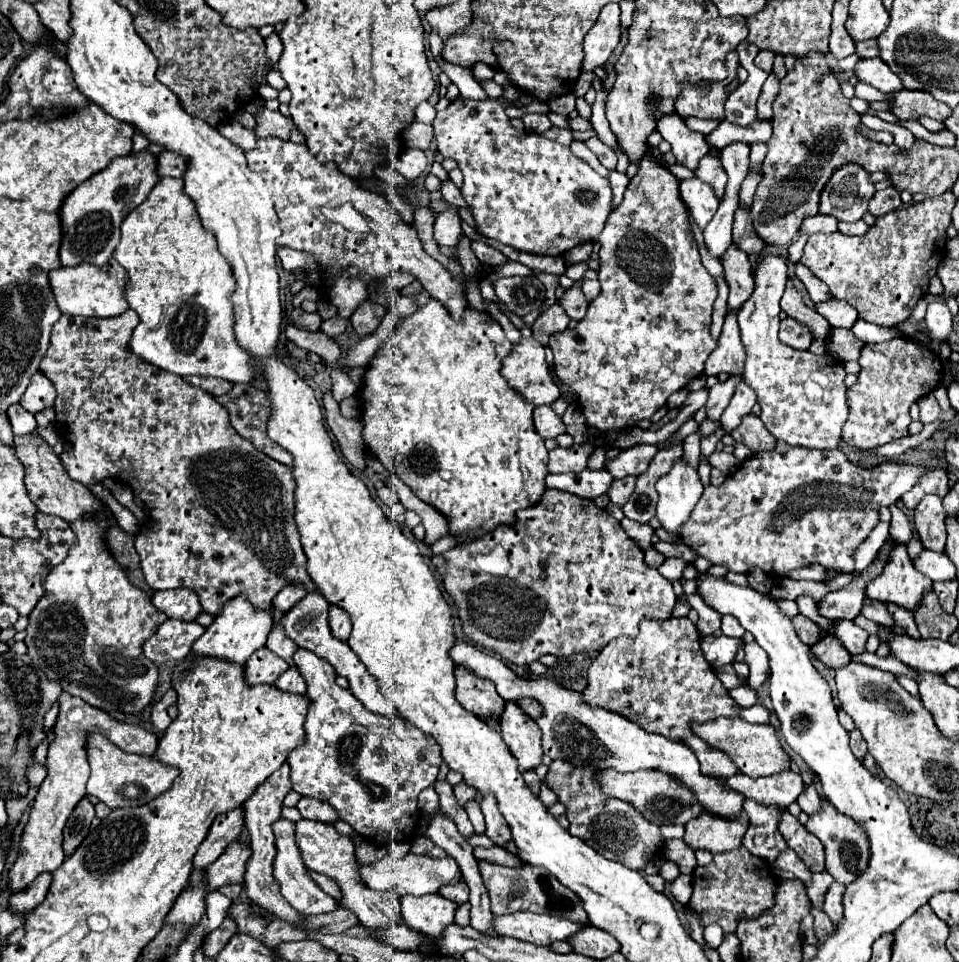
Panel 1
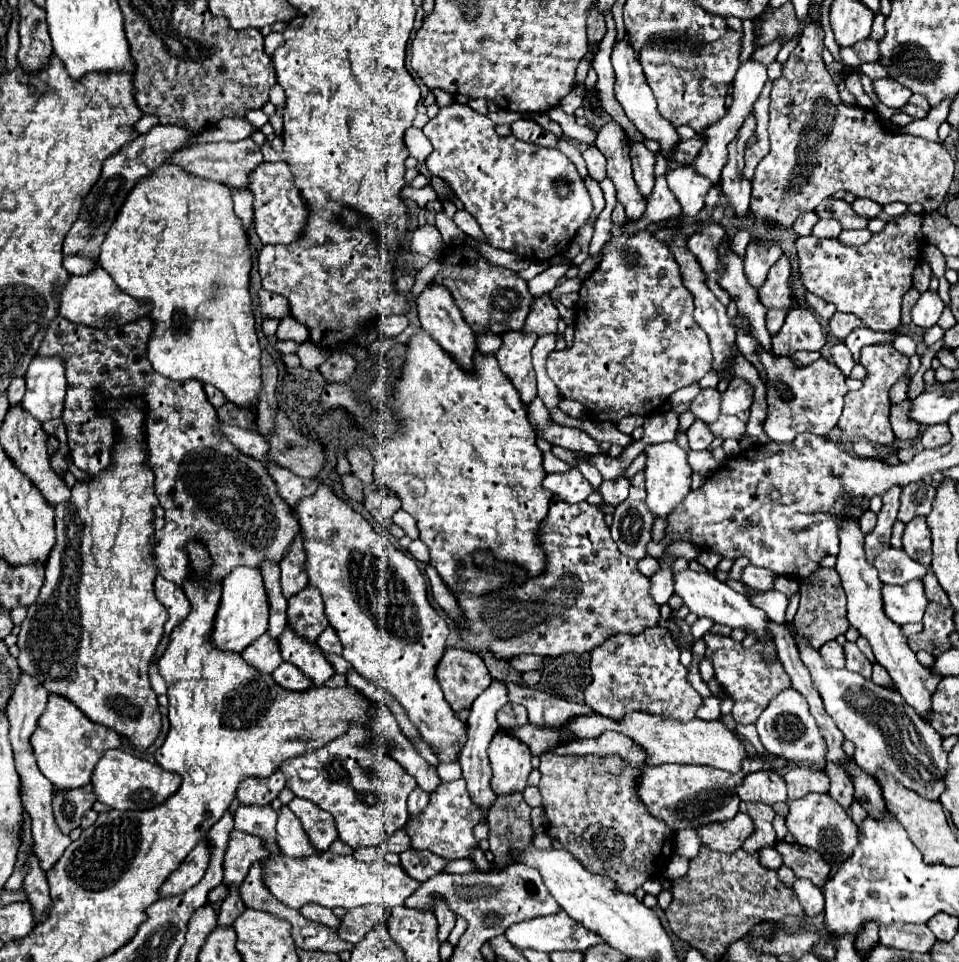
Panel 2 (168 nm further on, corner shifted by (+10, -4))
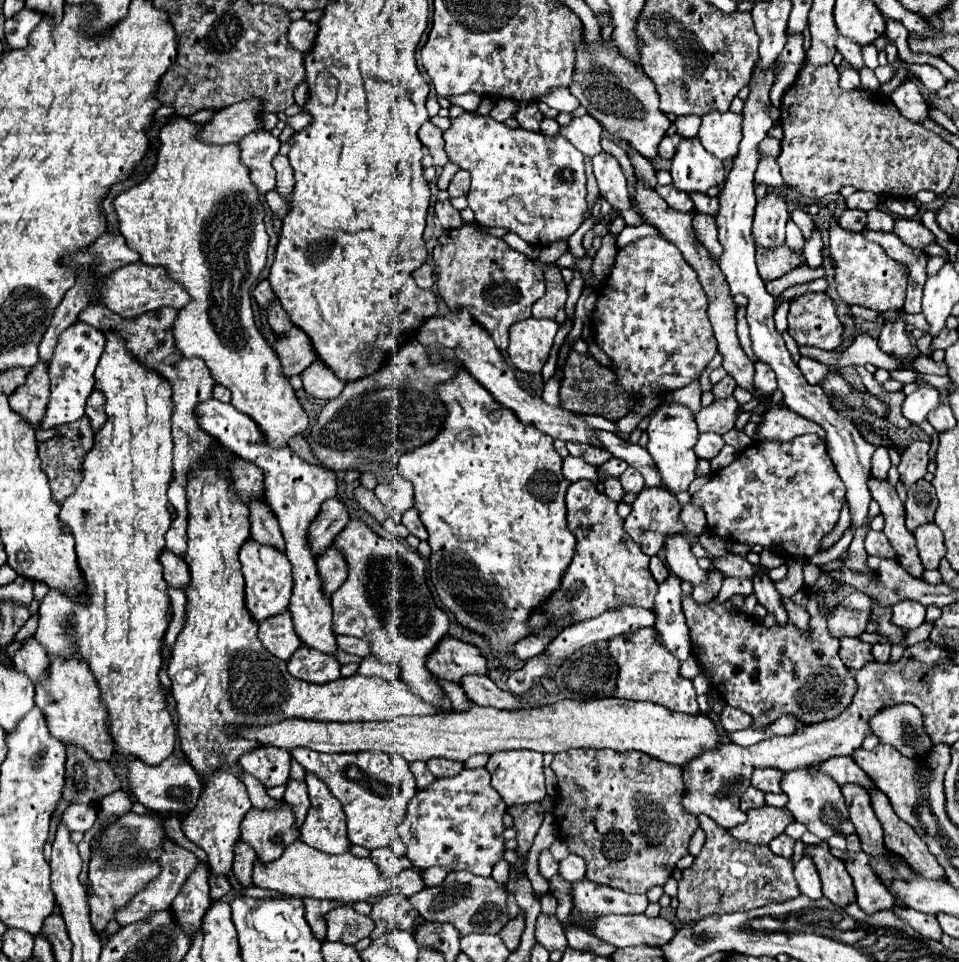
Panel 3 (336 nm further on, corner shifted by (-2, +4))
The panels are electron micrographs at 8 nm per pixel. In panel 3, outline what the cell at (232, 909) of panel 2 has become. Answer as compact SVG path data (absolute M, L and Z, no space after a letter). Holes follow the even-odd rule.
M239 842L237 850L235 850L235 862L233 862L233 874L239 882L241 888L249 888L253 886L251 874L253 874L253 862L255 862L255 852L249 844Z

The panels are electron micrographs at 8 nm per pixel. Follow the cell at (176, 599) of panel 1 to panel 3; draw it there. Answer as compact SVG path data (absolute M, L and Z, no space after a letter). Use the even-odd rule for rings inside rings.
M163 550L161 564L163 564L163 578L167 580L169 586L179 588L179 590L185 590L189 586L191 576L189 576L189 568L187 568L183 558L175 556L169 550Z

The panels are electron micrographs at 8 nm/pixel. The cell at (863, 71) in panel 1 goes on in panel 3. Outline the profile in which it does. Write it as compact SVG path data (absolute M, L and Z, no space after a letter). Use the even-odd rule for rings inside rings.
M913 80L901 82L899 88L891 94L891 100L899 108L899 112L911 122L921 122L927 116L927 104L921 96L919 86Z

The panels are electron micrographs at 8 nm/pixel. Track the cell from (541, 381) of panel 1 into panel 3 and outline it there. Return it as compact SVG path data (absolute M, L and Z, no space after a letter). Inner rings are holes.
M527 318L513 324L507 348L511 362L521 372L539 374L553 348L557 328L559 326L555 324L555 320L537 320L537 318Z

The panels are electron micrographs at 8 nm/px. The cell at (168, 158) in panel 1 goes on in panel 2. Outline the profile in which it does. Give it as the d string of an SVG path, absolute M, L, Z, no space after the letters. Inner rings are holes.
M247 138L239 142L215 142L215 144L195 144L177 152L177 156L169 158L171 164L181 164L185 170L191 170L195 176L209 178L231 188L249 188L249 174L263 162L263 154L259 146Z

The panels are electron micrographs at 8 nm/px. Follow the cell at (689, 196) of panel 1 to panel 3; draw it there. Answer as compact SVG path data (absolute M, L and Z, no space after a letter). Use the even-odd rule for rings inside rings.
M687 138L679 144L671 158L671 176L675 188L681 192L707 192L713 186L725 182L725 166L713 154L709 154L699 138Z

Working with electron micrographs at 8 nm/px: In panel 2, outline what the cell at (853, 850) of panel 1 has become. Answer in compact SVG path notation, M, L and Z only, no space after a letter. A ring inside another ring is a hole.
M807 794L799 800L787 800L787 806L789 814L785 816L785 824L797 844L817 850L827 864L843 864L853 854L859 838L857 826L829 794Z

